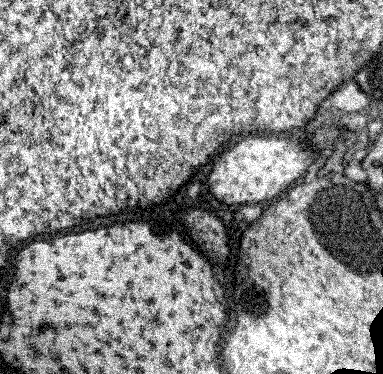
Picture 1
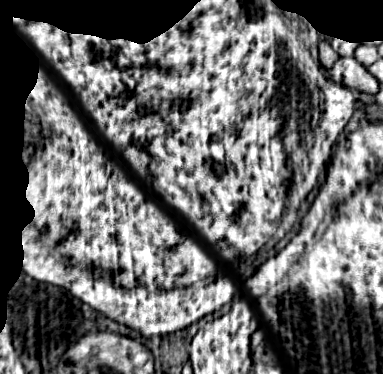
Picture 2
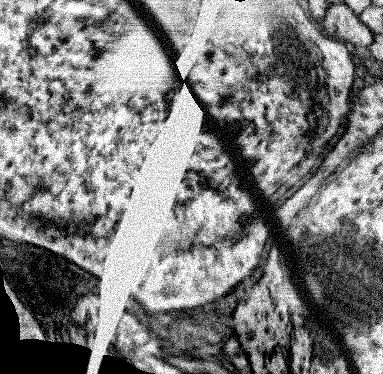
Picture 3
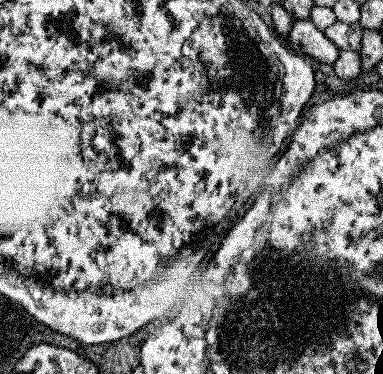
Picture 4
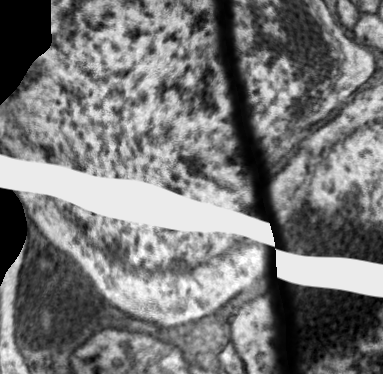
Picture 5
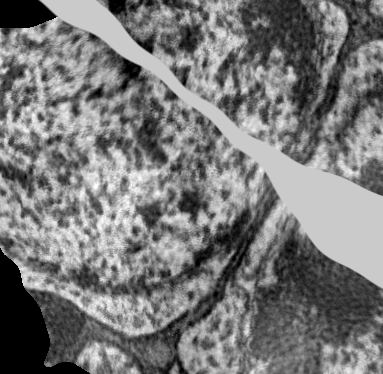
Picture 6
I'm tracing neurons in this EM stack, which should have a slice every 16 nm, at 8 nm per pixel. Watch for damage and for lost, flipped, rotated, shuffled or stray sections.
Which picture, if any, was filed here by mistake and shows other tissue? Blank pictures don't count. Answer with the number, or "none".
1

